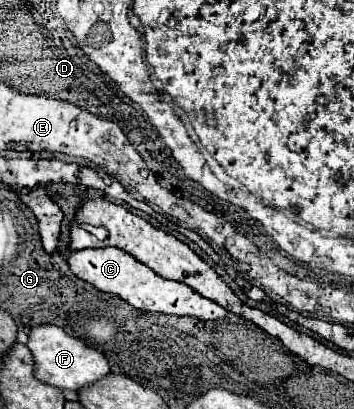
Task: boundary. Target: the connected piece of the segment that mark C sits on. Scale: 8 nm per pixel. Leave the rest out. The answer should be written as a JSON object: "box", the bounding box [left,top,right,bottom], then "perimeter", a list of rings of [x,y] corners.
{"box":[68,247,228,321],"perimeter":[[[102,247],[102,249],[82,249],[74,251],[68,259],[70,269],[76,277],[92,283],[96,289],[118,295],[120,299],[128,301],[132,307],[152,313],[164,313],[164,315],[178,315],[178,317],[194,317],[198,321],[216,321],[224,319],[228,313],[214,301],[198,295],[192,287],[180,281],[168,281],[156,275],[150,267],[134,259],[122,249],[114,247]]]}

